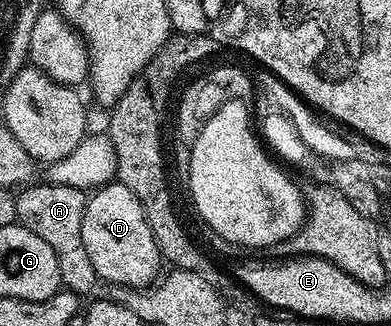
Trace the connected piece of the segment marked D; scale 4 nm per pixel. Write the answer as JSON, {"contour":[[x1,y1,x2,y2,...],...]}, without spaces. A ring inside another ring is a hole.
{"contour":[[113,180,111,183,100,186,88,197,88,202,82,215,82,243,86,246,86,255,90,255,90,263,94,263,94,271,101,282,109,281,112,287,127,287,142,289,161,276,162,258,160,248,150,231,150,223,144,214,142,203,122,182]]}

